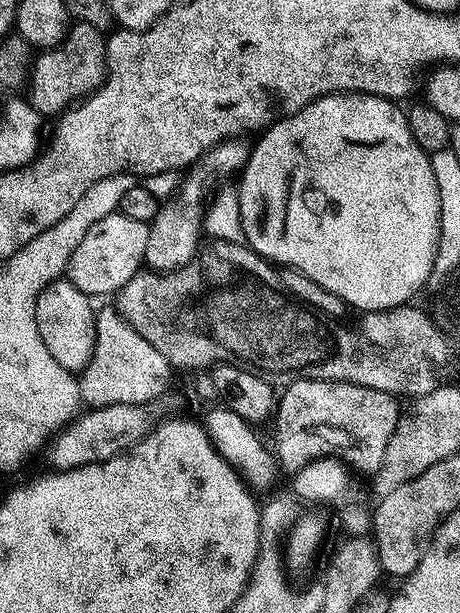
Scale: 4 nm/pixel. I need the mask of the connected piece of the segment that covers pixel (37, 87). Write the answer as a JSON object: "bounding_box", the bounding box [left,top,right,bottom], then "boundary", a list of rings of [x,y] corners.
{"bounding_box":[28,23,106,118],"boundary":[[[78,23],[56,47],[41,50],[33,58],[28,78],[28,100],[43,118],[53,118],[93,93],[105,81],[106,74],[106,37],[103,30]]]}

